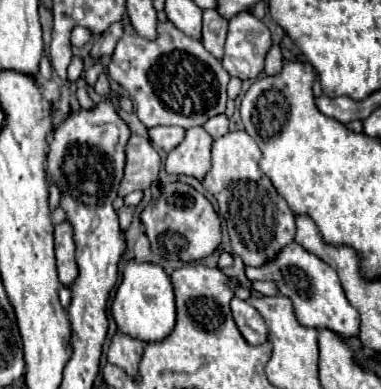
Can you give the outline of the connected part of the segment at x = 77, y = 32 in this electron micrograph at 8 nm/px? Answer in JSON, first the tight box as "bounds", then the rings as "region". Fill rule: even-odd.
{"bounds":[71,27,91,47],"region":[[[75,27],[73,29],[73,39],[71,39],[73,45],[83,47],[89,39],[91,39],[91,31],[87,31],[87,27]]]}

